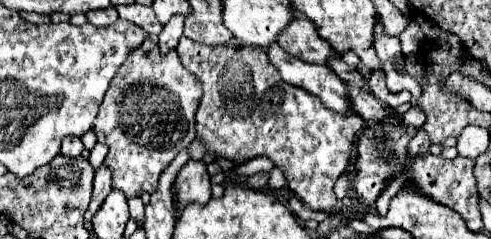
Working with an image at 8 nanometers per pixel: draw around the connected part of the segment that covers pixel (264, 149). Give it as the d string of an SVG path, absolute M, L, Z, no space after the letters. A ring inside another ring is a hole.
M181 37L179 59L203 83L203 99L197 109L197 139L207 151L241 165L265 155L285 171L287 185L313 211L329 211L337 205L333 185L349 163L353 141L363 127L357 115L341 115L325 109L319 97L281 79L263 49L233 45L201 45Z

